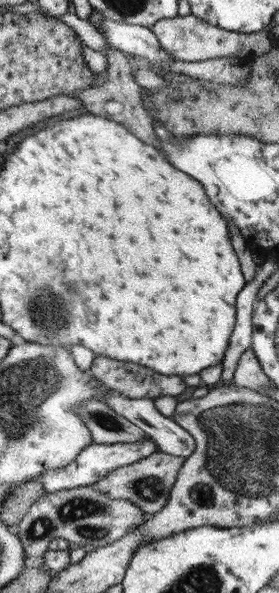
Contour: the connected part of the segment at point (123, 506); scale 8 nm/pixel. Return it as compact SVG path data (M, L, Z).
M88 487L71 488L45 493L18 522L18 538L23 544L28 563L36 565L49 549L51 540L63 538L72 547L94 546L100 548L116 542L142 525L148 514L135 504L121 498L110 498L103 492Z

